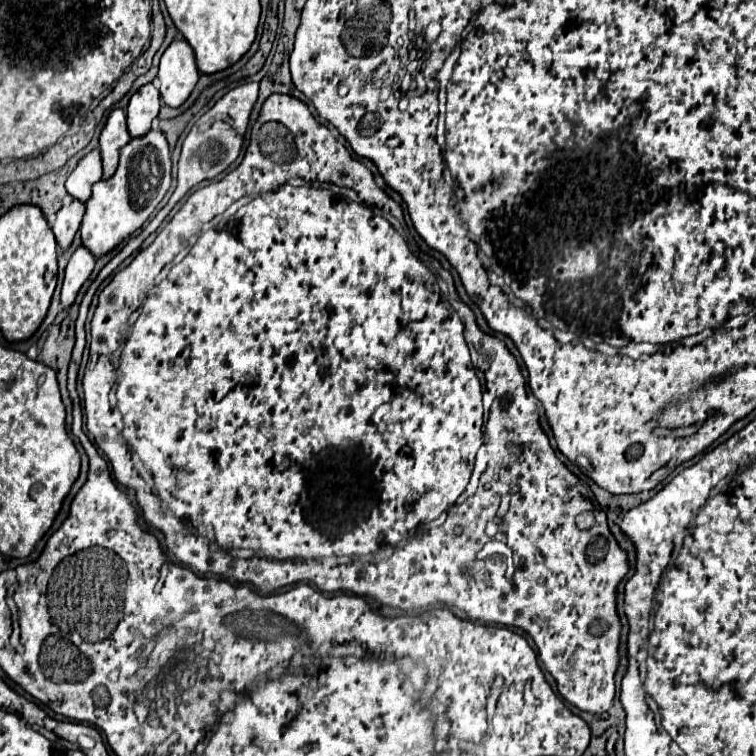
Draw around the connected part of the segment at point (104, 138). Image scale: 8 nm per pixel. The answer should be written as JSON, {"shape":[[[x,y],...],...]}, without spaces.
{"shape":[[[115,109],[109,119],[107,125],[101,131],[99,137],[99,153],[101,153],[101,161],[103,161],[103,177],[109,179],[119,163],[119,151],[125,143],[129,143],[129,131],[127,131],[127,121],[125,121],[125,113],[123,109]]]}

